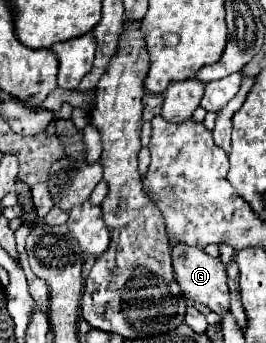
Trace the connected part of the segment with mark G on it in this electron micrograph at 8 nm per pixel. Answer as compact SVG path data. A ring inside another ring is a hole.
M179 243L171 249L171 257L173 257L175 279L185 295L185 299L191 303L201 303L201 305L209 307L211 311L223 315L229 309L229 289L227 289L225 265L221 263L221 259L207 255L199 247L189 247L183 243Z

